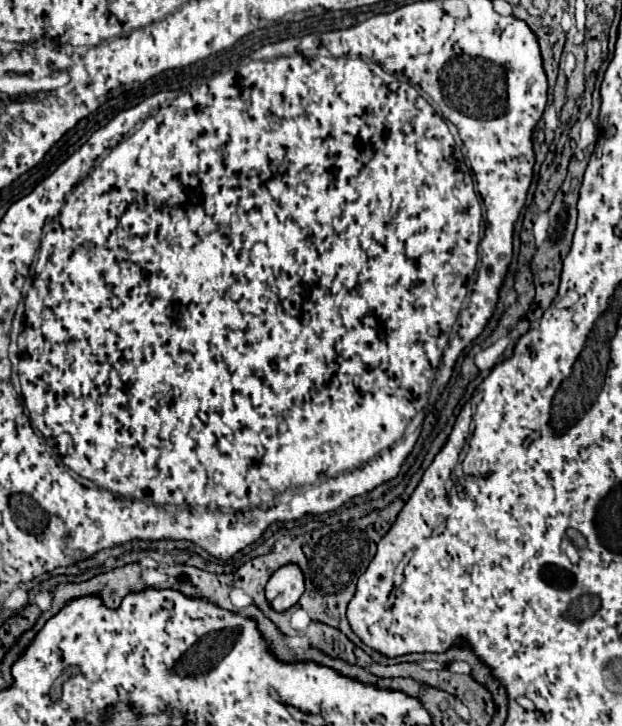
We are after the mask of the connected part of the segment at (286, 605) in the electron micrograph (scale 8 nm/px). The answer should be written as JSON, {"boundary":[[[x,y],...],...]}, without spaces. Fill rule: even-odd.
{"boundary":[[[298,565],[280,567],[266,585],[266,599],[274,611],[288,611],[304,593],[304,577]]]}

